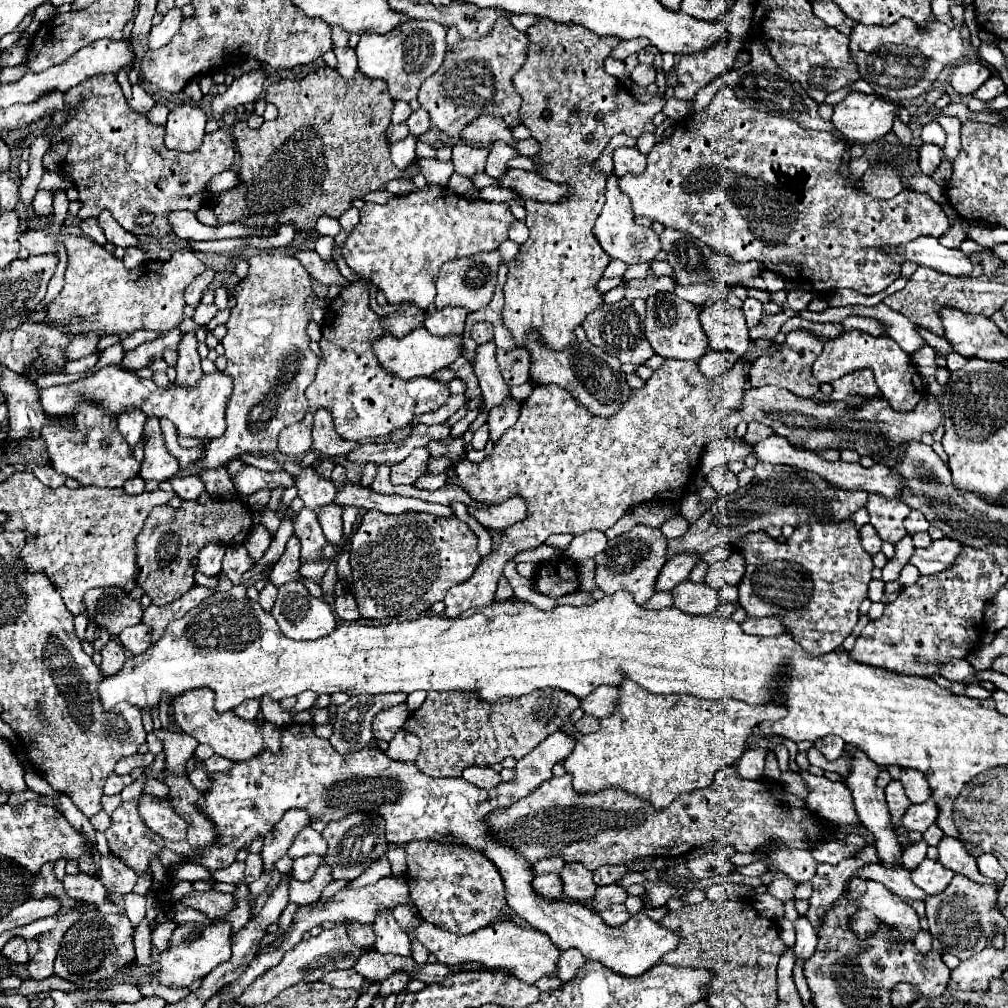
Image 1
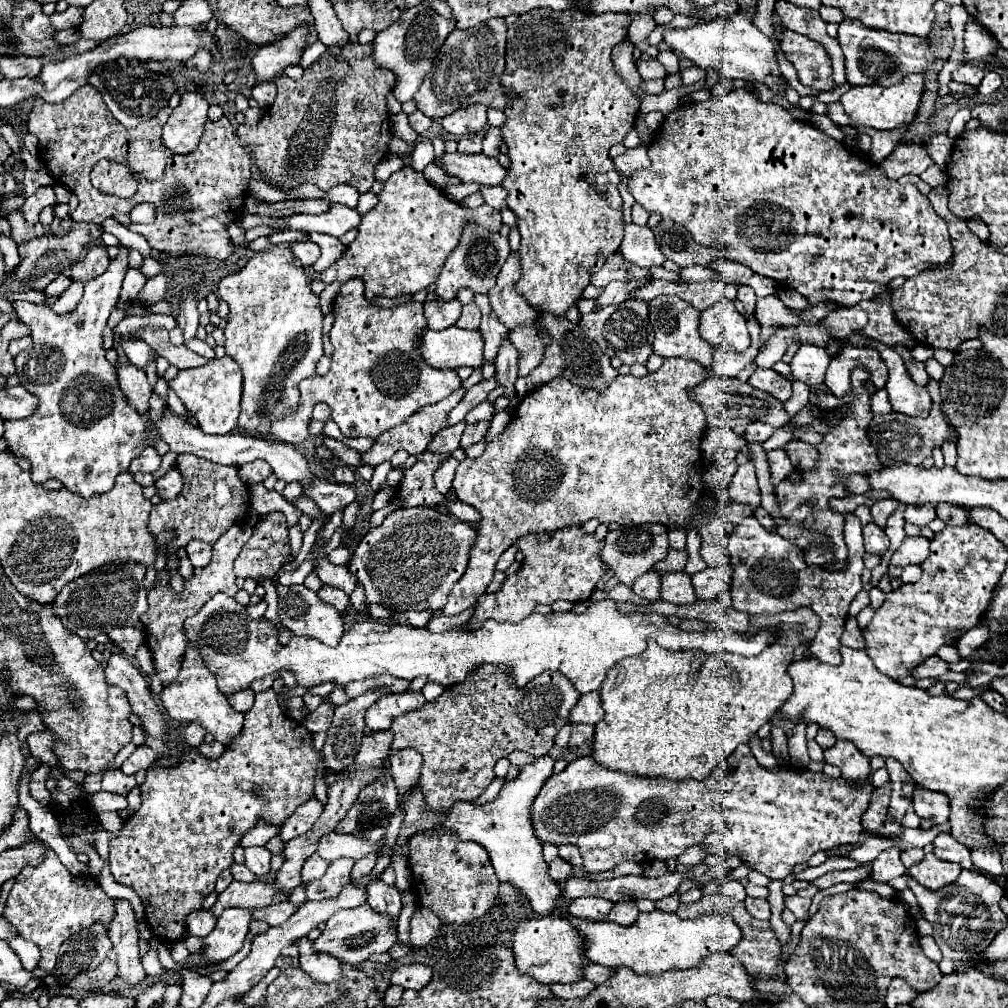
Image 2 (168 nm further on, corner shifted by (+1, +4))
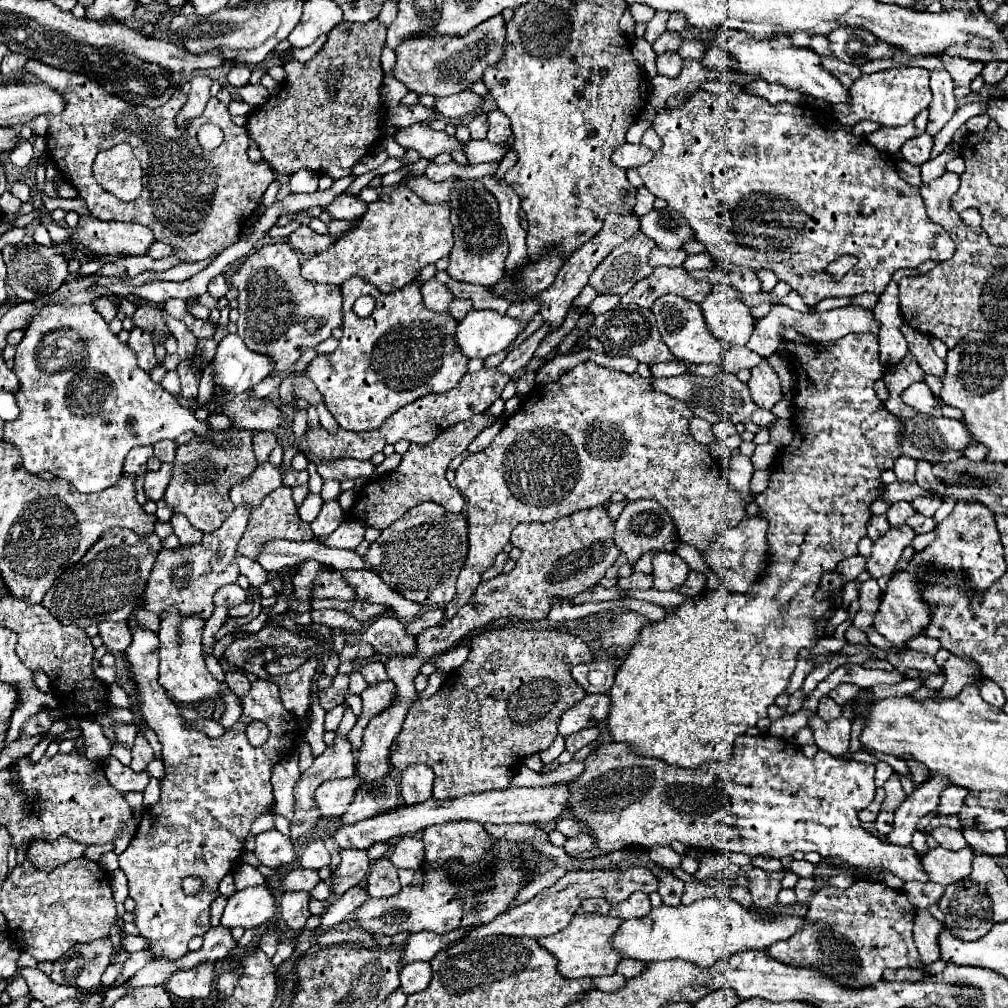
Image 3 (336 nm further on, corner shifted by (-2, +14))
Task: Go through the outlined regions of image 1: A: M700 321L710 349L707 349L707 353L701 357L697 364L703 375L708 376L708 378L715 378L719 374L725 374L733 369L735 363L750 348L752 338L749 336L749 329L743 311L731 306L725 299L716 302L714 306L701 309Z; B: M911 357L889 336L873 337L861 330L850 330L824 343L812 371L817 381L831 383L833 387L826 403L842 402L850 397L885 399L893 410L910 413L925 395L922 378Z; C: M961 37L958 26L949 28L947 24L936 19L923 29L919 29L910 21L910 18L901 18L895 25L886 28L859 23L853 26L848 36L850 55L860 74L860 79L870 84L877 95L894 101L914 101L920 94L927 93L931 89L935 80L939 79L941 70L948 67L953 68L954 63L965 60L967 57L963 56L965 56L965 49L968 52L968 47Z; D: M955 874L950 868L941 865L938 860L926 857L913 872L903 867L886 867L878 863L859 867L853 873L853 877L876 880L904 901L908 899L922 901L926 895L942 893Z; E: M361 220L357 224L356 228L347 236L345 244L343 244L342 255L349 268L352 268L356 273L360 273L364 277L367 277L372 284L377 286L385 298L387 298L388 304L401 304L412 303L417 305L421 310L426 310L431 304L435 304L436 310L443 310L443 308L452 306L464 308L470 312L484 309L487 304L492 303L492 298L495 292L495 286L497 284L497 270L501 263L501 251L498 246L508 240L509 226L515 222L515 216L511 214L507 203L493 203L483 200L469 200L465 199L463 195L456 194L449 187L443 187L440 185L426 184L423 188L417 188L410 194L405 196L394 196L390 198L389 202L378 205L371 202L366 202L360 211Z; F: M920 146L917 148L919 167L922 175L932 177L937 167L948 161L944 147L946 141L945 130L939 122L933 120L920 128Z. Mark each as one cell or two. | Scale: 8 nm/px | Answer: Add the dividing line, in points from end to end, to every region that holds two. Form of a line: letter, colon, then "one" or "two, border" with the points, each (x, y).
A: two, border (710, 349), (733, 351), (740, 357)
B: two, border (829, 382), (845, 373), (866, 367), (873, 374), (873, 379), (882, 398)
C: one
D: two, border (911, 872), (909, 875), (910, 879), (926, 894)
E: two, border (497, 249), (478, 251), (471, 255), (448, 260), (439, 269), (435, 283), (434, 302)
F: two, border (920, 144), (933, 143), (936, 145), (940, 150), (940, 158), (943, 161)

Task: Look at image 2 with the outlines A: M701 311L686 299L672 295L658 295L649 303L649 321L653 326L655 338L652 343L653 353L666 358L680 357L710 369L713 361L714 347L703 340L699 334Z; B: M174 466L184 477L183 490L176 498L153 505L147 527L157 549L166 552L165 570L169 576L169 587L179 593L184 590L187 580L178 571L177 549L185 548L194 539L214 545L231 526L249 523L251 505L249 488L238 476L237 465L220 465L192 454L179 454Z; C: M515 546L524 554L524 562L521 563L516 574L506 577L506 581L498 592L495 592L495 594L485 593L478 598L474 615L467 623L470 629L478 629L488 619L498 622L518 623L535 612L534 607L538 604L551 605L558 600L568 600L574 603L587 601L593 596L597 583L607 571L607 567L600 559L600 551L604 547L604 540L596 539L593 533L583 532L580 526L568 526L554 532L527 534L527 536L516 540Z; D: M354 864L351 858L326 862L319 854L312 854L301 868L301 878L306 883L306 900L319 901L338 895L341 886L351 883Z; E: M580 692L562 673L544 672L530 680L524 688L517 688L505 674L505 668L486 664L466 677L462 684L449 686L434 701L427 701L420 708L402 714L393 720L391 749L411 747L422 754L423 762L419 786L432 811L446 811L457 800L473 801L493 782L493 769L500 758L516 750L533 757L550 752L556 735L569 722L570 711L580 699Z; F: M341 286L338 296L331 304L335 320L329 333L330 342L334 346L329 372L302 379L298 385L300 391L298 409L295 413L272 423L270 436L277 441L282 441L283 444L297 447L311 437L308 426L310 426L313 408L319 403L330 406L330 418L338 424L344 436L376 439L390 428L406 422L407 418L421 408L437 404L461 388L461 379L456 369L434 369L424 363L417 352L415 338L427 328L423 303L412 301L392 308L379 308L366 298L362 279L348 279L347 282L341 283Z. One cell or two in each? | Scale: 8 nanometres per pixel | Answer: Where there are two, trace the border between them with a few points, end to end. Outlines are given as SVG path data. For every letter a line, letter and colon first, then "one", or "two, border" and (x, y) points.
A: one
B: one
C: one
D: two, border (329, 862), (324, 873), (319, 878), (306, 883)
E: one
F: one

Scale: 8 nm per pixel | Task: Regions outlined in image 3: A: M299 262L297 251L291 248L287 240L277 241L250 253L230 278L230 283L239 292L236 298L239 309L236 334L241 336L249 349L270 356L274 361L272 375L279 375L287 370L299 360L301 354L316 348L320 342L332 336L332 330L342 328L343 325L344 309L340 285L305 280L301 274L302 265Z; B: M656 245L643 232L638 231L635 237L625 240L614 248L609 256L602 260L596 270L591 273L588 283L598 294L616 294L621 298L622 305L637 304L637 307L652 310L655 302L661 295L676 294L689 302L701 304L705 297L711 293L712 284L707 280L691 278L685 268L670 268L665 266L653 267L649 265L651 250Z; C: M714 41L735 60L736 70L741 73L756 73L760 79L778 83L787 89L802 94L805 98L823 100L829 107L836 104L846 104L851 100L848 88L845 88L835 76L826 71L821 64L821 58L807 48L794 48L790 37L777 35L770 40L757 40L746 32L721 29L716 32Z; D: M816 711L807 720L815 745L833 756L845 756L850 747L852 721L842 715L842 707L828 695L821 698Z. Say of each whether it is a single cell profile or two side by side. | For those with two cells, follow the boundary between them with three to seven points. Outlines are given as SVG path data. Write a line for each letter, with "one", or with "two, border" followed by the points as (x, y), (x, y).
A: one
B: two, border (654, 267), (648, 275), (637, 281), (620, 297)
C: one
D: two, border (815, 713), (825, 719), (842, 715)

